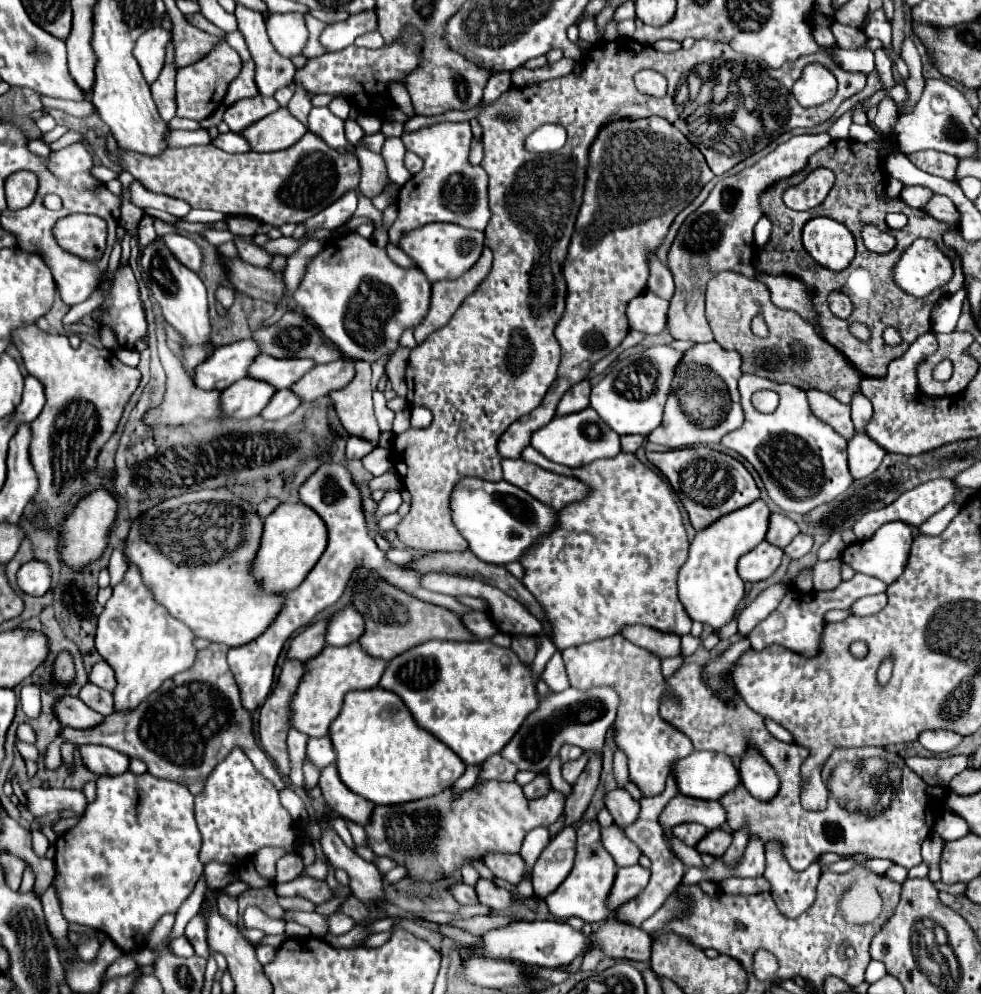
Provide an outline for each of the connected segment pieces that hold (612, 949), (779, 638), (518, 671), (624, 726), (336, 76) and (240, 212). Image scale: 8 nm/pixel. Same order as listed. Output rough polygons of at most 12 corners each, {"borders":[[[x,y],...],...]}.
{"borders":[[[608,916],[582,970],[604,956],[648,962],[652,940]],[[856,574],[836,590],[790,590],[752,630],[752,648],[820,652],[824,614],[886,592]],[[490,640],[424,642],[380,686],[464,764],[540,702]],[[620,634],[562,650],[570,686],[614,686],[644,796],[694,748],[660,718],[660,658]],[[406,24],[382,48],[348,46],[310,58],[294,84],[348,98],[384,122],[406,122],[394,82],[422,62]],[[306,132],[268,154],[214,144],[108,158],[156,194],[280,228],[356,190]]]}

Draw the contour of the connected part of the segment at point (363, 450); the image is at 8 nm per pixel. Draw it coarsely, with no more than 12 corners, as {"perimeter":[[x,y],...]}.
{"perimeter":[[350,438],[346,444],[346,458],[362,458],[374,446]]}

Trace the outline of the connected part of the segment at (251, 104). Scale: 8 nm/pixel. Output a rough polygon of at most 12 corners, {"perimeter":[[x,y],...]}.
{"perimeter":[[268,96],[240,100],[224,112],[224,122],[240,134],[250,124],[276,112]]}

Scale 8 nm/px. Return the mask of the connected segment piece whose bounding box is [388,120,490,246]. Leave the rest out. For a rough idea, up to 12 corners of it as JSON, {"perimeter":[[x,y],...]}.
{"perimeter":[[470,122],[402,136],[424,160],[398,192],[401,235],[430,222],[484,230],[488,176]]}

